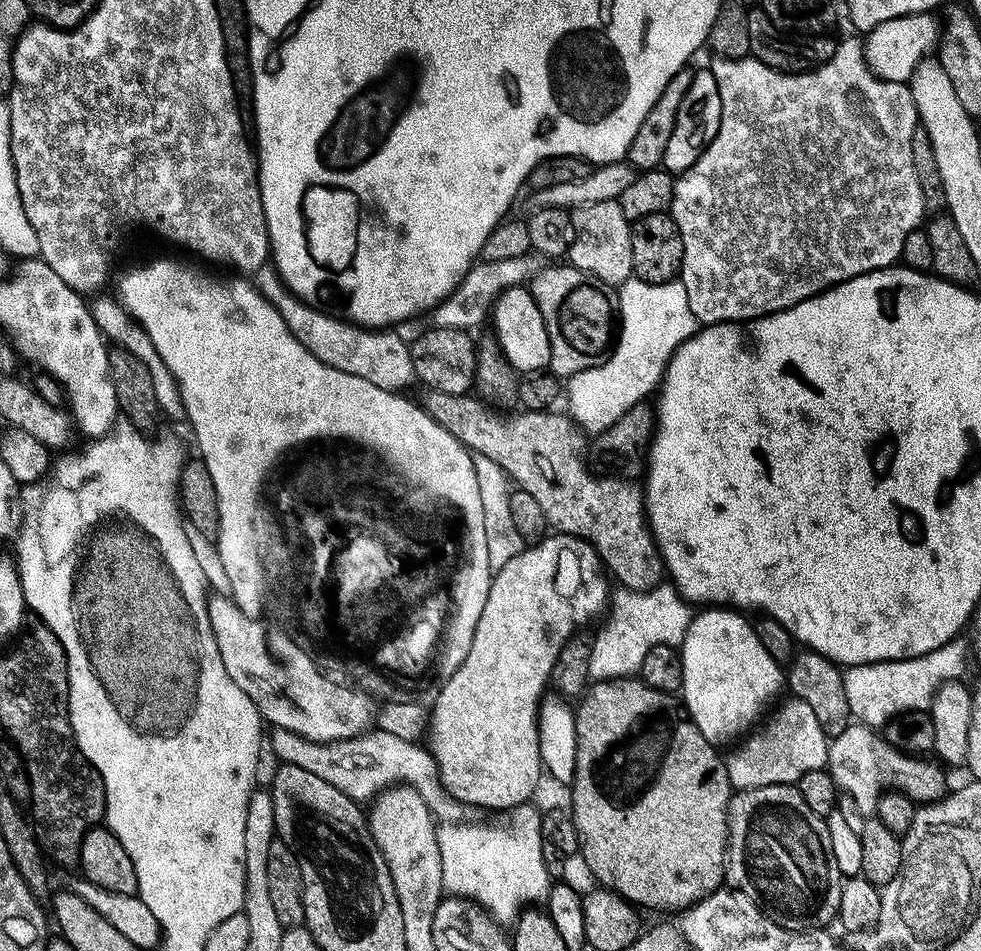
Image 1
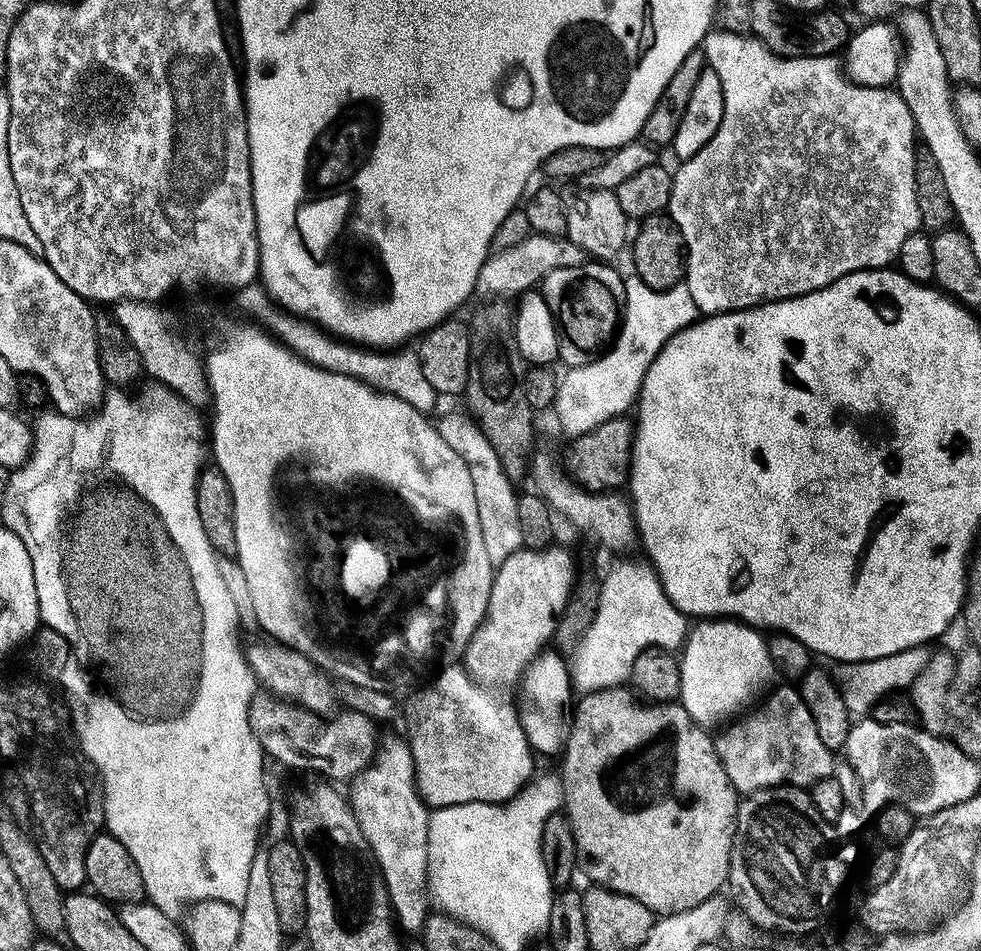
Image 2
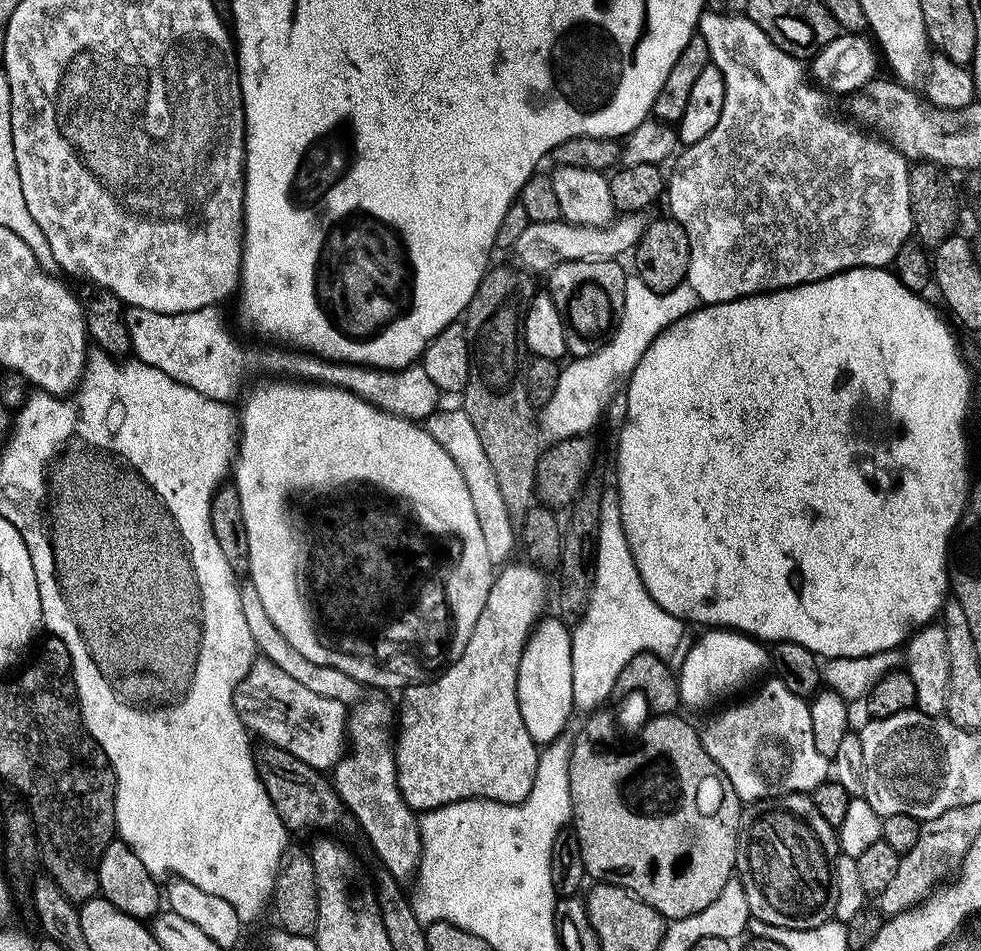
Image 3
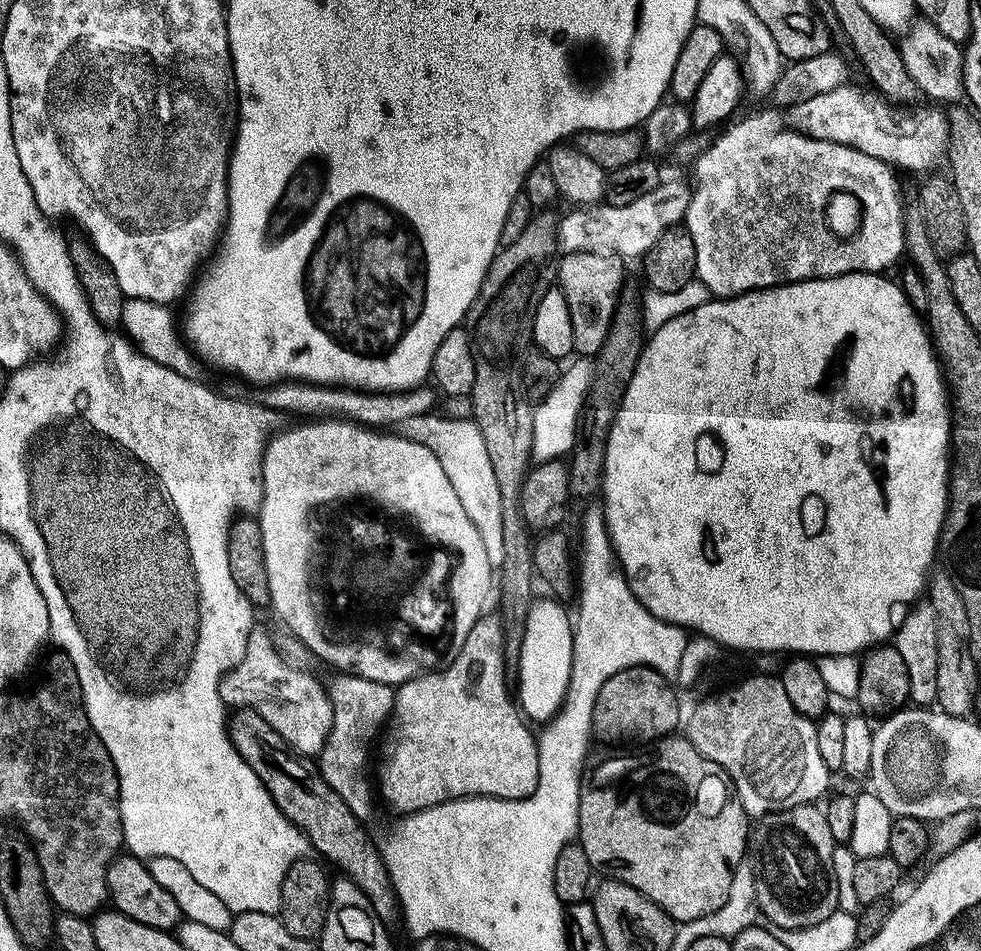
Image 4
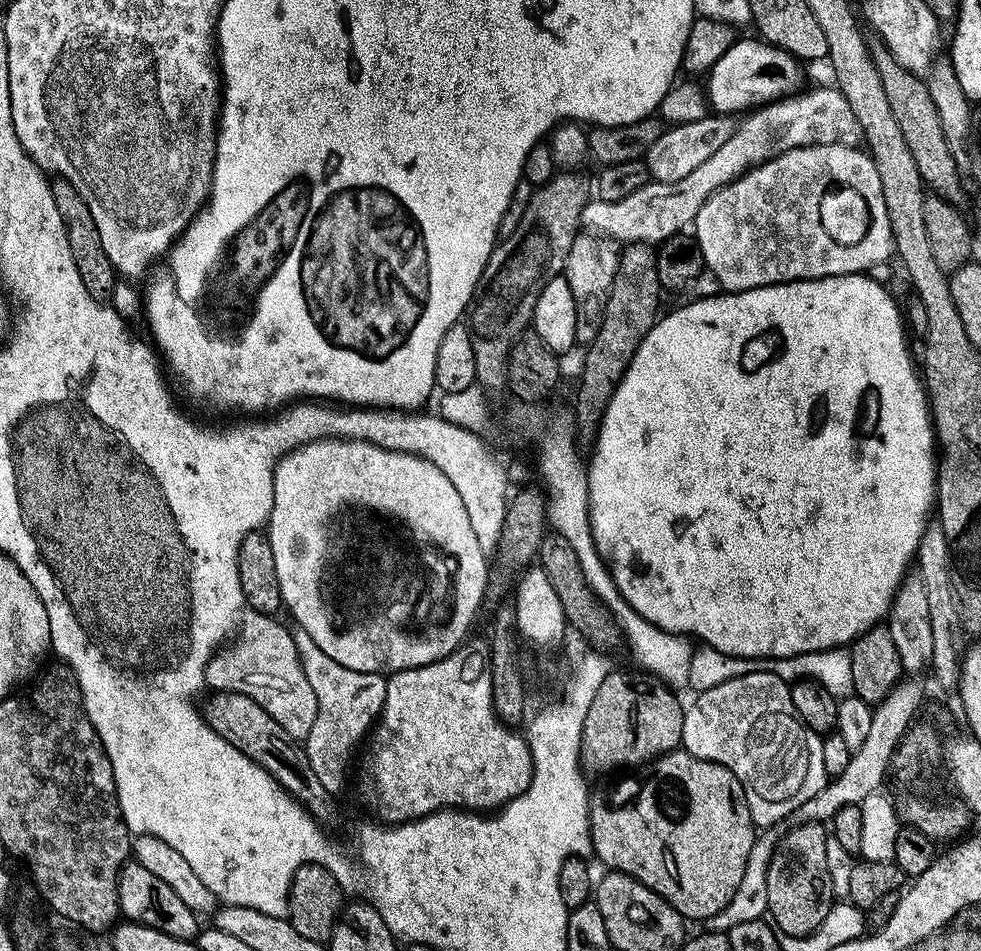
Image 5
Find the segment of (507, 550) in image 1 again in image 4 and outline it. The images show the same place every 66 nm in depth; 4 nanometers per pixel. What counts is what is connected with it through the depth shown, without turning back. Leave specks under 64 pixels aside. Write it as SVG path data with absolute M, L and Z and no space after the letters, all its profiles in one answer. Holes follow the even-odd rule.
M449 396L443 401L444 408L452 416L436 416L435 411L418 417L399 421L399 435L407 440L426 446L442 462L442 470L446 470L446 478L450 478L450 486L454 486L454 494L462 502L462 508L474 522L474 530L478 530L482 538L482 547L486 549L486 558L490 558L493 570L502 566L502 494L498 490L498 478L494 476L494 466L490 464L490 454L486 454L486 438L482 438L482 430L478 430L476 421L469 418L472 414L472 402L467 396Z

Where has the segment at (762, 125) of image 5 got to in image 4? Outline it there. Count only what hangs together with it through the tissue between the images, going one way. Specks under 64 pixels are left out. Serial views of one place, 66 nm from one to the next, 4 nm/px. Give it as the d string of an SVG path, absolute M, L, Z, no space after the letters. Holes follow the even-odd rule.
M845 83L840 88L829 90L824 94L817 94L809 101L803 101L791 107L792 124L795 131L803 132L806 136L813 136L819 140L826 140L850 146L864 154L870 154L874 158L884 160L893 167L906 168L910 172L931 173L941 163L948 159L948 139L950 130L948 129L948 118L943 111L939 112L939 107L920 108L915 110L901 110L899 107L890 106L888 101L871 91L863 92L860 88L851 88L851 83ZM672 180L662 182L650 194L642 194L630 206L614 206L607 202L591 206L576 206L559 219L556 230L556 242L561 253L570 252L606 252L613 256L643 258L650 246L666 234L666 230L677 227L683 221L688 209L689 185Z

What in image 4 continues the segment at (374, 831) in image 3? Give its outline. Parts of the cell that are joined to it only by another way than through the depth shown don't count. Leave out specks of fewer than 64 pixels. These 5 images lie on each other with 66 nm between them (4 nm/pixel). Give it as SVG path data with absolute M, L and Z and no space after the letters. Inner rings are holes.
M336 674L332 681L327 681L326 691L332 703L332 729L320 751L318 767L322 778L326 778L330 790L334 790L334 794L338 794L338 798L342 798L342 802L346 802L346 806L350 806L350 810L364 822L372 812L372 792L374 796L374 780L373 777L372 780L368 777L368 759L371 756L373 759L374 745L382 729L389 723L396 694L391 684L370 682L370 678L362 678L355 674Z

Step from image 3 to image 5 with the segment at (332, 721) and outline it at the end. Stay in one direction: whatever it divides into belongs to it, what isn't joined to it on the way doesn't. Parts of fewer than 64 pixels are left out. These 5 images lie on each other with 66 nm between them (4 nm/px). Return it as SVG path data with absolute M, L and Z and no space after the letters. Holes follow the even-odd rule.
M245 611L234 639L217 651L204 671L204 683L215 692L237 692L254 698L254 702L258 702L258 706L262 706L262 710L266 710L266 714L270 714L270 718L274 718L274 722L278 722L282 730L286 730L286 734L290 734L293 740L300 742L310 734L314 718L318 718L318 698L314 698L314 689L302 670L302 662L292 632L284 629L278 621L276 616Z

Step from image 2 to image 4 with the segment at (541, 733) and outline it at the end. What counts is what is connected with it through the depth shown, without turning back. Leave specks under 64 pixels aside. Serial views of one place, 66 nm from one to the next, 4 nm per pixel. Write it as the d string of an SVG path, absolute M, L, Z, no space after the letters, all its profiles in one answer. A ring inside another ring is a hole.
M537 599L529 607L522 638L518 669L518 675L520 675L518 704L529 721L547 722L551 720L562 706L570 682L574 620L570 612L563 608L565 606L563 603L549 599L540 601Z

